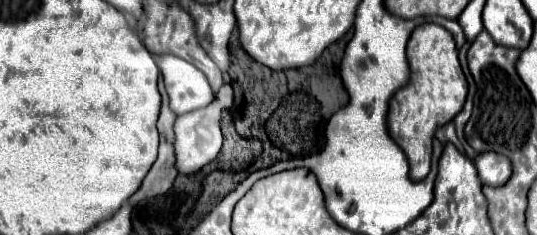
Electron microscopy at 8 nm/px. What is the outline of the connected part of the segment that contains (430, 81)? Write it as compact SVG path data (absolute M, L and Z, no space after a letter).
M421 24L407 42L407 60L411 68L409 82L389 100L387 130L395 144L409 160L411 180L423 180L431 170L431 142L439 126L451 122L463 108L467 96L467 80L459 66L457 48L451 32L439 24Z

